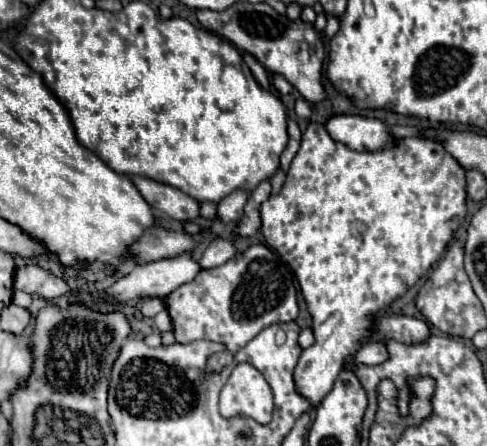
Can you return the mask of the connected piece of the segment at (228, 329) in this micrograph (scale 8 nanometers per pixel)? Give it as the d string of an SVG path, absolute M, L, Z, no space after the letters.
M251 245L225 265L199 271L193 281L167 295L167 311L173 321L175 341L219 341L235 355L263 327L279 321L295 321L299 307L291 269L267 245Z

